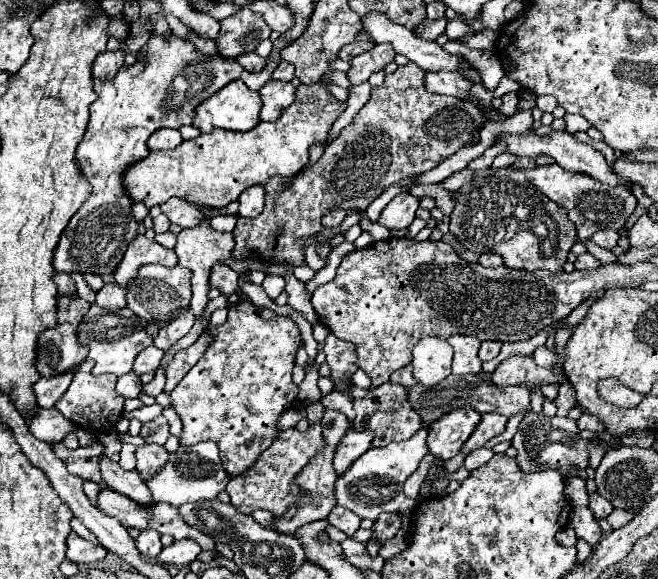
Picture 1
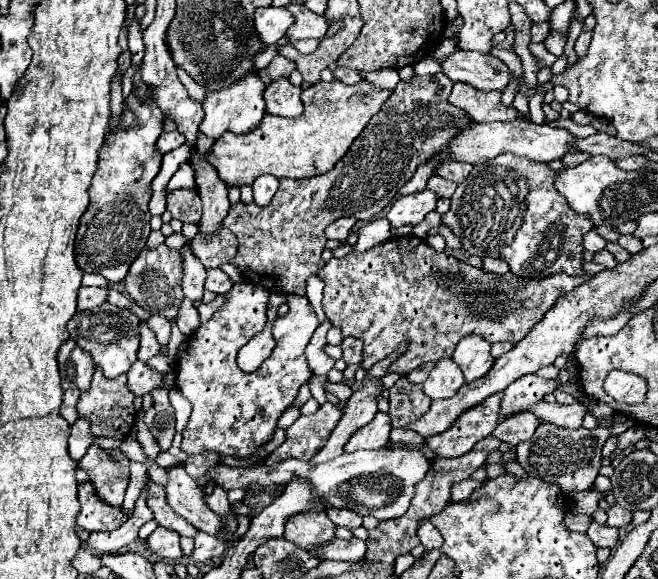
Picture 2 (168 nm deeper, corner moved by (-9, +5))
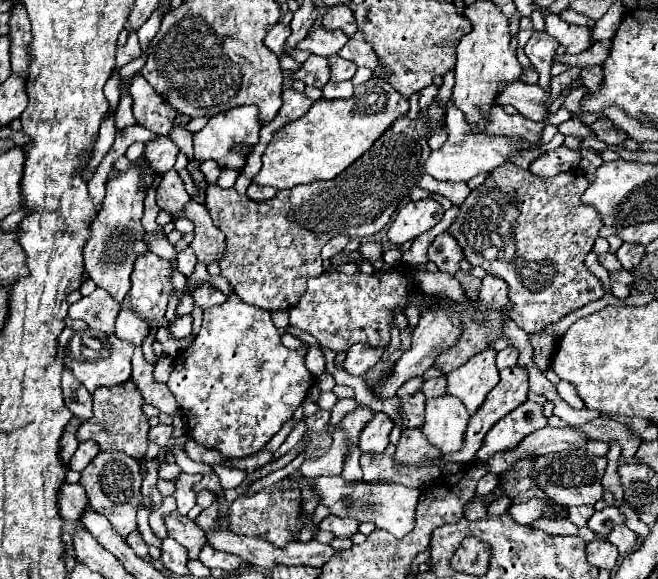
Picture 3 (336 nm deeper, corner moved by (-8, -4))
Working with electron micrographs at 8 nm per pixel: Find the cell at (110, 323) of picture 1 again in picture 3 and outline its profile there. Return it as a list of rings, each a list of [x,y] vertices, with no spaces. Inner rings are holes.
[[[65,320],[65,328],[59,336],[57,350],[57,356],[65,362],[69,370],[73,370],[73,374],[89,392],[95,392],[95,388],[99,386],[123,384],[131,376],[131,356],[135,346],[127,344],[127,340],[115,338],[113,334],[99,336],[99,332],[91,332],[91,328],[87,328],[87,324],[83,324],[81,320]]]

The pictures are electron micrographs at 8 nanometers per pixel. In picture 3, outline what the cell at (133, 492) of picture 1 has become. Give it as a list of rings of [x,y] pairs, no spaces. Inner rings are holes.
[[[173,510],[165,518],[165,526],[167,526],[169,536],[173,540],[177,540],[181,546],[185,546],[189,556],[195,560],[199,556],[201,548],[205,546],[205,538],[203,538],[201,528],[193,520],[189,520],[187,516],[181,516],[177,510]]]

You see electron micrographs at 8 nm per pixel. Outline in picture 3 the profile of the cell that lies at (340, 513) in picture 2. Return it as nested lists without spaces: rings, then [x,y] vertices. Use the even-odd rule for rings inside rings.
[[[327,516],[319,524],[321,530],[333,532],[337,538],[351,538],[359,530],[359,522],[353,518],[337,518],[337,516]]]

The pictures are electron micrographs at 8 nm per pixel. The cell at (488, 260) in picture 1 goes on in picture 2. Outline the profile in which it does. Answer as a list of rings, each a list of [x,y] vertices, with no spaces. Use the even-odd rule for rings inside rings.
[[[484,259],[484,267],[486,273],[496,273],[496,275],[504,275],[508,273],[508,263],[504,263],[504,259]]]

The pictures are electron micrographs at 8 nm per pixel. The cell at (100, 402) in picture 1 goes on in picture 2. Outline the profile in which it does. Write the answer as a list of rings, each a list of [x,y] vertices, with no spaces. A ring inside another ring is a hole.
[[[96,369],[92,387],[86,393],[82,393],[82,397],[78,401],[78,413],[80,413],[80,417],[84,417],[92,423],[94,437],[114,437],[114,439],[122,441],[130,435],[130,429],[136,421],[136,409],[134,409],[132,401],[134,401],[134,395],[126,385],[126,375],[108,379],[102,375],[100,369]]]

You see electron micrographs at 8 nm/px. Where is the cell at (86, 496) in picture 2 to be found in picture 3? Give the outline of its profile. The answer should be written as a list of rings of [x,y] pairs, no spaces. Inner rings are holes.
[[[65,482],[61,492],[59,492],[59,514],[65,520],[71,520],[71,522],[79,524],[85,508],[87,508],[85,488],[81,484]]]

